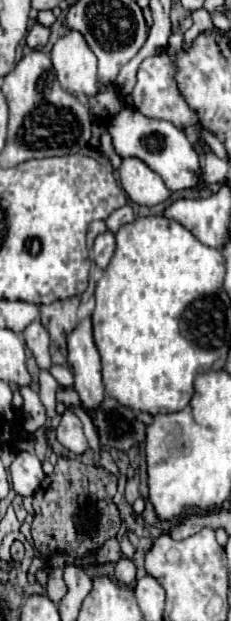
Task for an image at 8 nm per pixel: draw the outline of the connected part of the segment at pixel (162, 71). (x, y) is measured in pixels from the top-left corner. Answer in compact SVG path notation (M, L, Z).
M183 18L181 24L179 24L179 30L173 30L173 36L169 38L169 46L163 54L157 54L157 56L151 56L151 58L145 58L139 66L139 72L137 72L137 84L131 92L131 98L133 98L133 106L137 110L141 110L145 116L151 116L151 118L161 118L161 120L171 120L175 126L183 128L187 124L197 124L197 114L193 110L189 110L189 106L185 104L185 100L181 98L175 82L173 82L173 74L175 74L175 66L173 66L173 58L175 58L175 52L183 46L183 34L193 26L193 20L191 18Z

